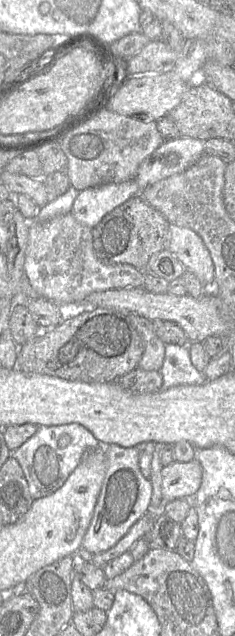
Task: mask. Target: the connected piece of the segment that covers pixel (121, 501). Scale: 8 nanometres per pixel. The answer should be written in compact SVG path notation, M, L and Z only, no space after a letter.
M116 444L105 446L107 470L95 505L91 523L82 541L84 552L94 555L114 547L129 529L149 509L153 488L139 468L139 452L136 447L123 448Z

